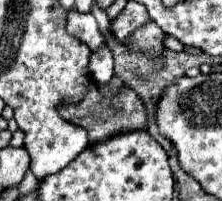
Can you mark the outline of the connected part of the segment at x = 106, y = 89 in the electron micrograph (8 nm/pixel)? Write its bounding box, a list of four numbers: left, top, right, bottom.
[58,76,148,144]

